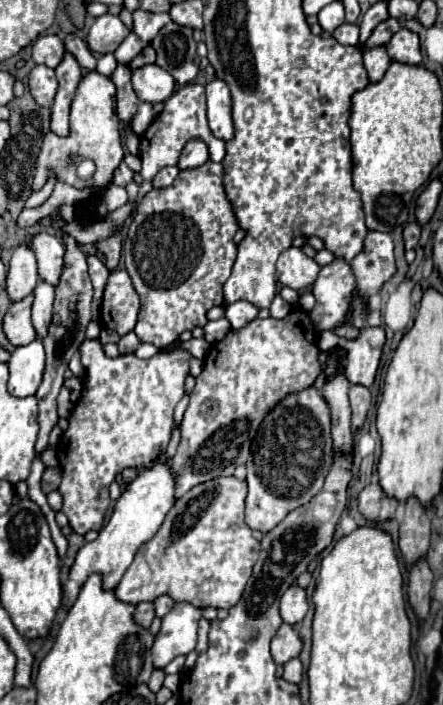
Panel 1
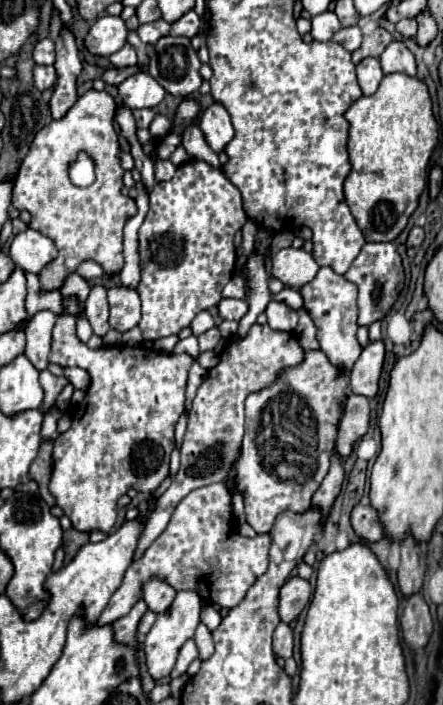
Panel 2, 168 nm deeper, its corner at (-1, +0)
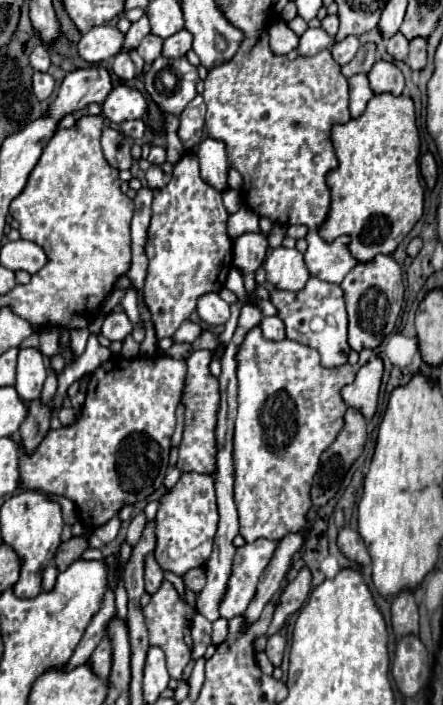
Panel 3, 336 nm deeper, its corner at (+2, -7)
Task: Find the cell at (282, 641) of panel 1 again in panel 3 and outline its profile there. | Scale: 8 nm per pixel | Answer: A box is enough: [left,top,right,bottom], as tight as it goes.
[265,633,286,667]

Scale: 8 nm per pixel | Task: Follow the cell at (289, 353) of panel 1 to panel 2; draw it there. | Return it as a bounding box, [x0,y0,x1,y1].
[136,324,304,558]

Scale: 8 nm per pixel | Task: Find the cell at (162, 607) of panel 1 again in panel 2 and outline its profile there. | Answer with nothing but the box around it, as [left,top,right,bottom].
[144,580,176,614]

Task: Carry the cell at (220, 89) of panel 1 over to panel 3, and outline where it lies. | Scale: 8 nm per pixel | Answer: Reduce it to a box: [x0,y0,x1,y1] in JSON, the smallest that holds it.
[199,139,229,193]

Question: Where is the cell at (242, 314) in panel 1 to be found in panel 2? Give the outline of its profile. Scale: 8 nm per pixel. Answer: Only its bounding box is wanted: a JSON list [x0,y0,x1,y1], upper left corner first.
[218,298,248,320]

